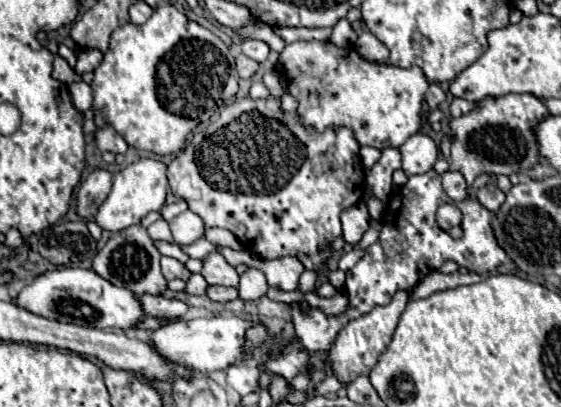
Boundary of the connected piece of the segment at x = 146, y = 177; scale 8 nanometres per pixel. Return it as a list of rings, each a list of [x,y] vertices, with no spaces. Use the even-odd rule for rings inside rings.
[[[142,158],[130,166],[126,166],[124,170],[120,170],[114,176],[114,184],[112,184],[112,192],[108,194],[108,198],[102,202],[102,206],[98,208],[96,214],[96,222],[102,230],[108,232],[120,232],[128,226],[132,226],[134,222],[140,222],[148,212],[152,210],[160,210],[164,206],[166,200],[166,192],[168,192],[168,180],[166,180],[166,166],[158,160],[150,160],[150,158]]]

